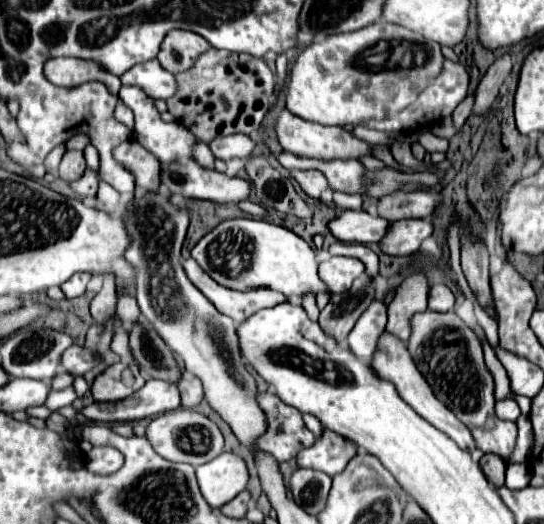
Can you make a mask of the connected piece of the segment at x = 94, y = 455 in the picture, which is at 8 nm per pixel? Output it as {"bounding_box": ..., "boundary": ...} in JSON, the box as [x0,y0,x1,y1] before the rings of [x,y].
{"bounding_box":[87,447,123,475],"boundary":[[[93,447],[87,453],[87,469],[97,475],[111,475],[123,465],[123,457],[113,447]]]}

